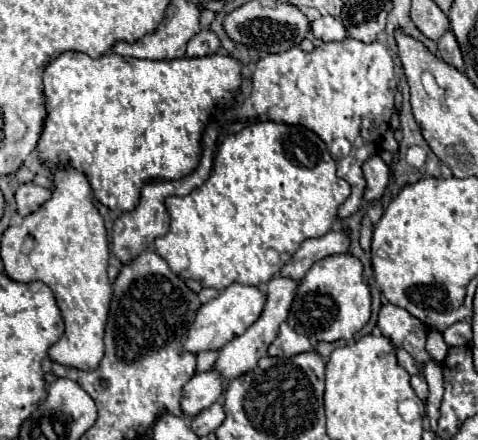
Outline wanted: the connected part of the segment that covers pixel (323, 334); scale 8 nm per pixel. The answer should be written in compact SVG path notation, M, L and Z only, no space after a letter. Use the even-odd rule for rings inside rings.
M350 253L330 255L316 261L298 287L288 315L288 325L298 333L304 333L312 343L332 343L338 339L350 341L370 319L370 289L362 275L362 261Z

